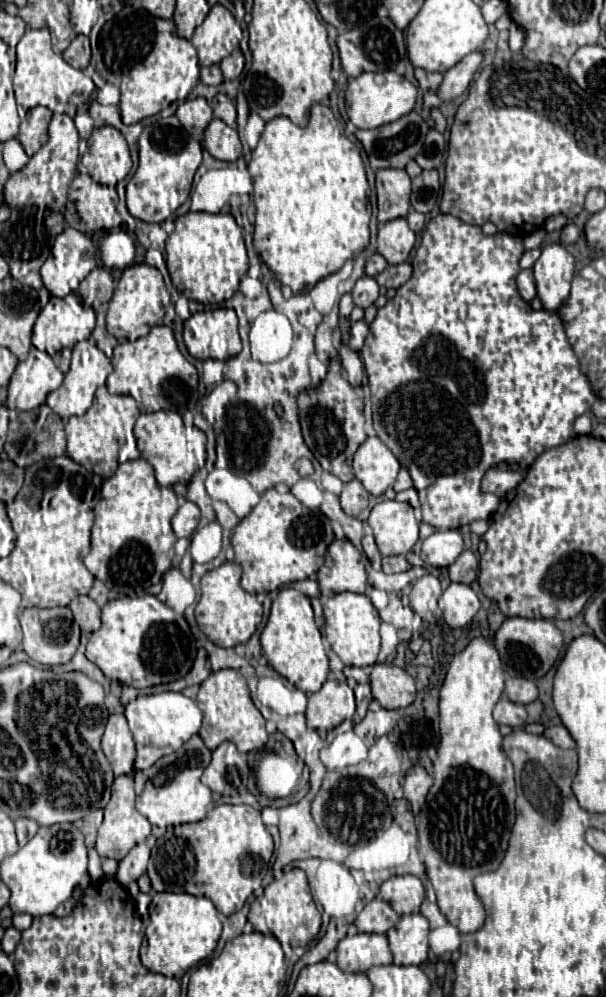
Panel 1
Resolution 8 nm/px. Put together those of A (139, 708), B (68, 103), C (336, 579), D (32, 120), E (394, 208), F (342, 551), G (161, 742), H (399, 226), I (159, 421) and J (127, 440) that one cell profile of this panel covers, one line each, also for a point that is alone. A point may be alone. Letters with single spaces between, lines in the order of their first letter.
A G
B
C F
D
E
H
I
J

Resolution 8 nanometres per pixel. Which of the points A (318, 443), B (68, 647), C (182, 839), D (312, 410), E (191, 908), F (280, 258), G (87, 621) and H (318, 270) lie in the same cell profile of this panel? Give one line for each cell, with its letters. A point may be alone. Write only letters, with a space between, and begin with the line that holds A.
A D
B
C
E
F H
G

